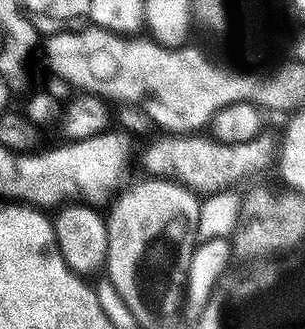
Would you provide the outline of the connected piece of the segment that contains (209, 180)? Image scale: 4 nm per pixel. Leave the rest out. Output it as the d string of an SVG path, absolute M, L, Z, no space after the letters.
M268 131L246 143L218 143L204 135L160 135L149 140L138 161L144 164L149 178L176 181L197 195L211 195L231 190L243 177L252 177L263 169L273 168L278 157L278 141Z

